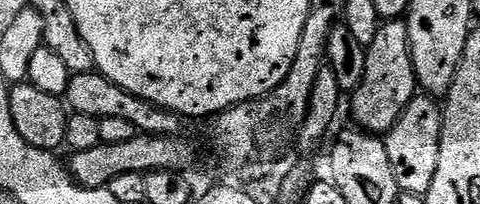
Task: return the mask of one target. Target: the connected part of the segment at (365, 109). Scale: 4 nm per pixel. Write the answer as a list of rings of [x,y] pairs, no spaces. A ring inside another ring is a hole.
[[[387,21],[367,49],[364,80],[351,97],[354,99],[350,102],[350,110],[358,121],[355,123],[375,136],[385,135],[398,123],[398,117],[415,96],[416,79],[410,55],[408,28],[405,21]]]

